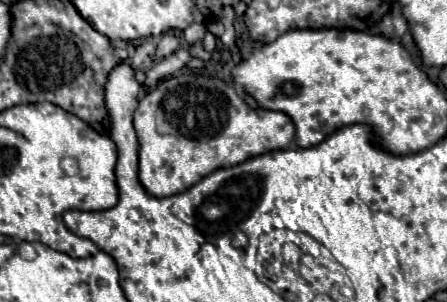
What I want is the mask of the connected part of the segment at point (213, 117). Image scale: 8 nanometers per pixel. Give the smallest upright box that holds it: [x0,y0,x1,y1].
[134,74,296,198]

